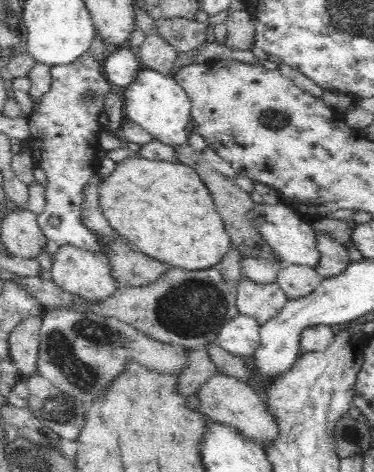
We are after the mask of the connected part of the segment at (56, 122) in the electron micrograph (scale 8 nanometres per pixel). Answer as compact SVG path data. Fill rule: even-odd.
M84 52L76 62L72 64L60 64L52 66L52 90L48 96L44 96L44 102L40 102L38 110L28 118L30 120L30 138L28 146L32 150L34 164L42 168L48 176L48 192L46 192L46 210L38 214L40 228L44 230L46 238L52 238L62 244L72 244L76 248L84 248L94 252L96 256L104 258L102 244L96 234L92 234L82 222L82 202L84 202L84 186L92 178L94 172L100 170L100 162L96 158L96 152L102 150L98 144L98 134L102 132L102 124L98 118L104 114L104 102L110 94L112 84L108 84L102 62L92 56L92 52ZM88 92L96 92L96 98L90 102L86 100ZM50 214L60 214L64 220L58 228L48 224Z

